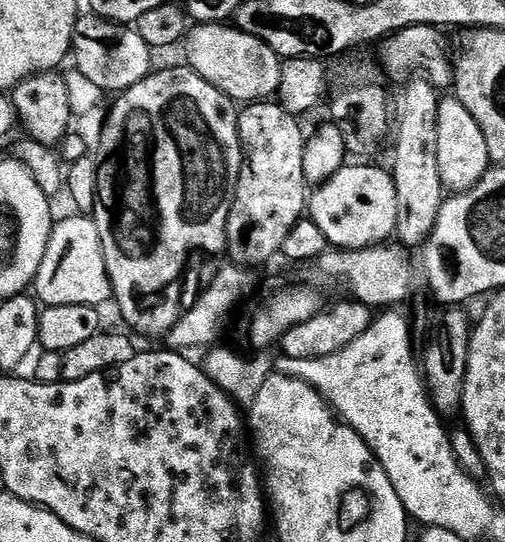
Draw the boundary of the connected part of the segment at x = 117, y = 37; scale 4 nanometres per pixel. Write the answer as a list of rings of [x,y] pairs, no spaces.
[[[97,16],[79,17],[74,29],[72,62],[76,69],[92,81],[99,92],[121,92],[140,84],[152,73],[152,48],[140,37],[137,29],[126,24],[107,22]]]

